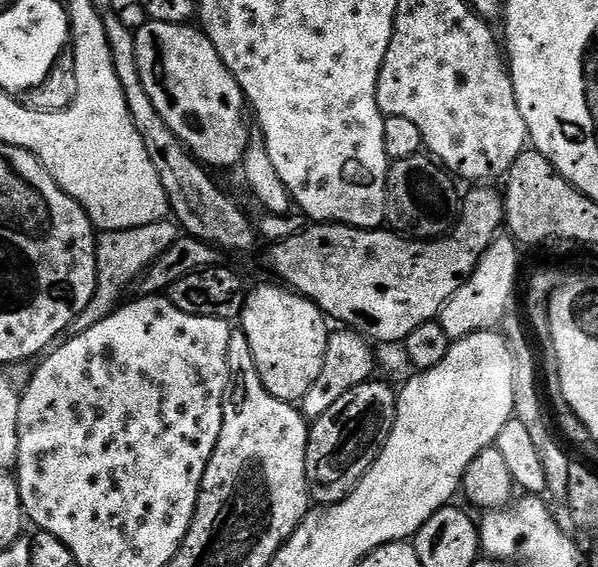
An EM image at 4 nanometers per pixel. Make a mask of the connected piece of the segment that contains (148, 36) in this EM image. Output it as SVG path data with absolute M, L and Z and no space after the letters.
M148 19L147 24L137 28L135 45L137 46L137 66L145 94L157 106L157 114L165 118L169 130L181 138L181 142L191 151L191 155L208 169L235 168L244 163L249 147L249 105L243 99L243 91L233 74L221 62L213 42L198 27L191 24L170 24L160 20Z

